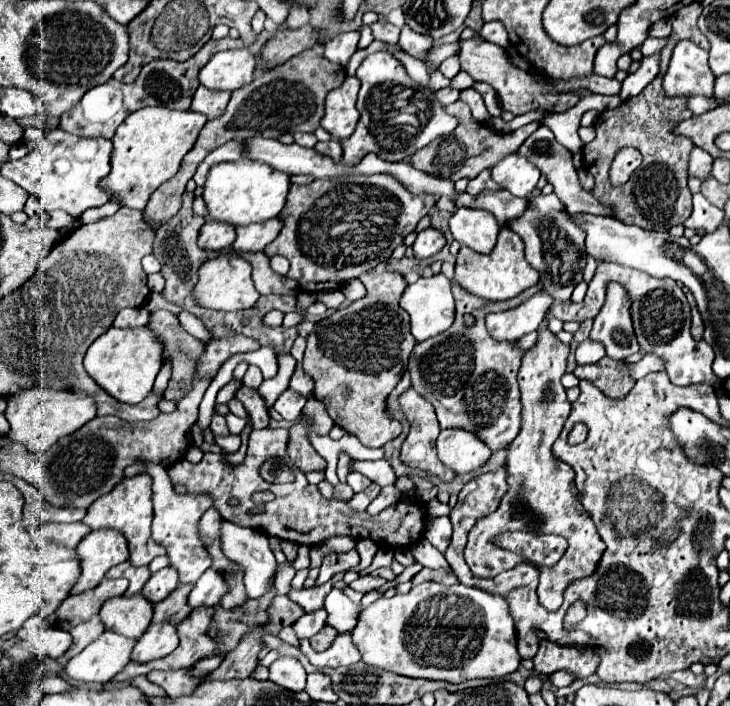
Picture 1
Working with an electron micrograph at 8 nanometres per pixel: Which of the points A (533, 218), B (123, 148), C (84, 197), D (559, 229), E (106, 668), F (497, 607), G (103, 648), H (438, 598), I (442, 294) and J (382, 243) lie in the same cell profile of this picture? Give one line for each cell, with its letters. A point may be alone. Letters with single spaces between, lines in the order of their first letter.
A D
B
C
E G
F H
I
J

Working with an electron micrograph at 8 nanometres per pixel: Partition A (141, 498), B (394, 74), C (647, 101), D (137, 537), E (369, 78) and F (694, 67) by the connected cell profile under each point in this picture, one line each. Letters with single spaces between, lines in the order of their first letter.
A D
B E
C
F

